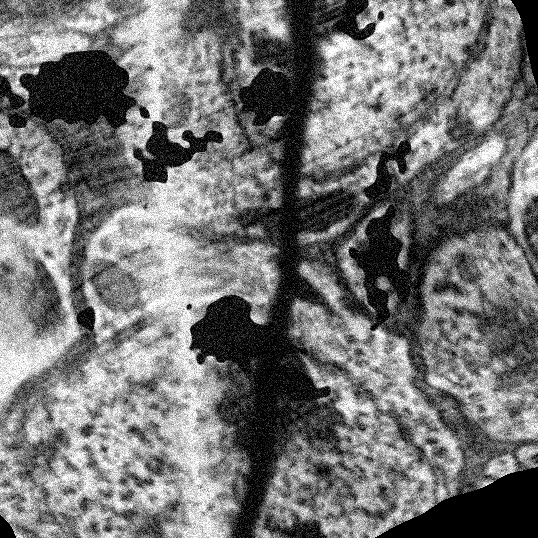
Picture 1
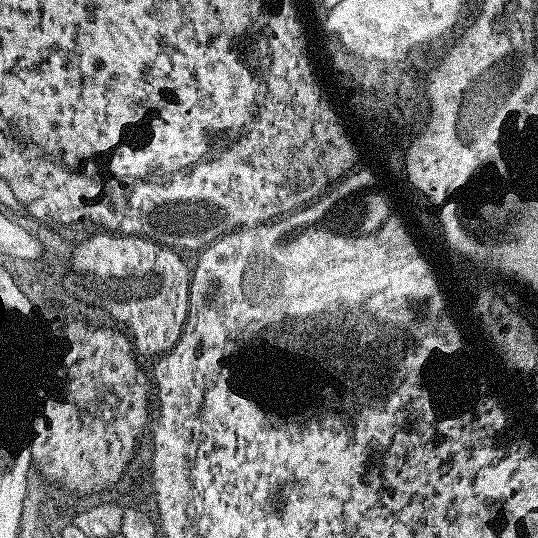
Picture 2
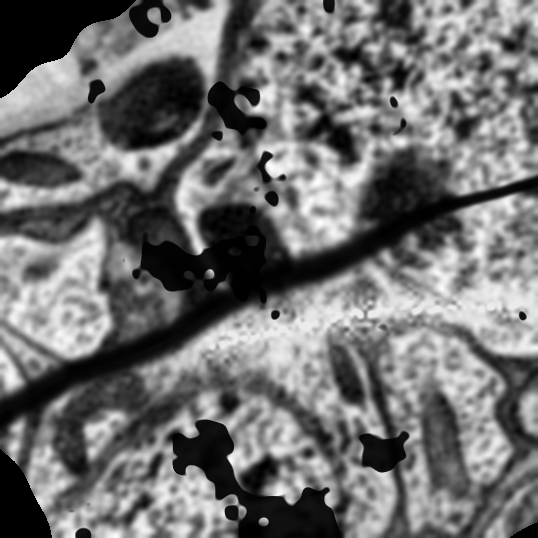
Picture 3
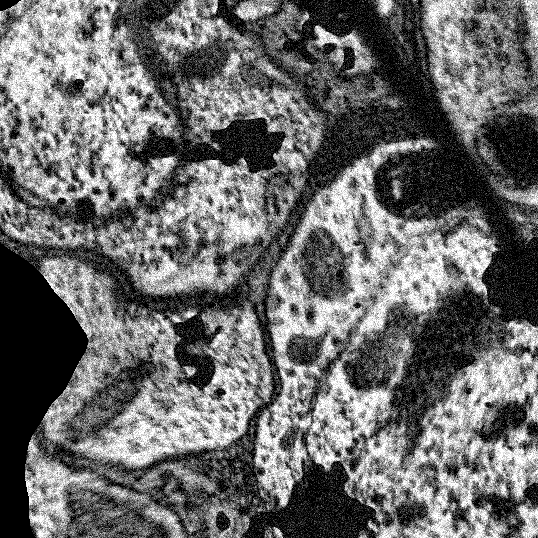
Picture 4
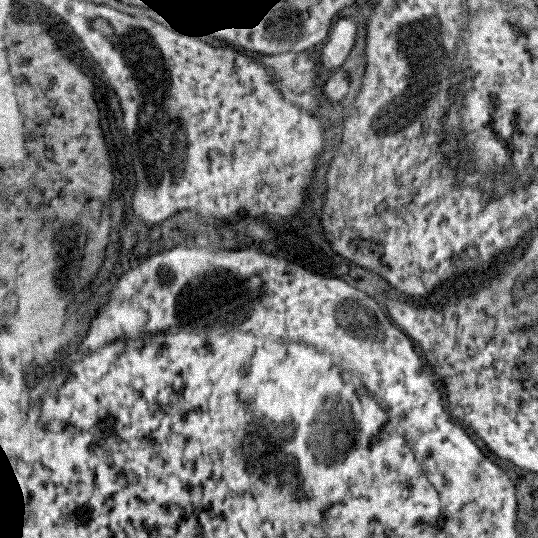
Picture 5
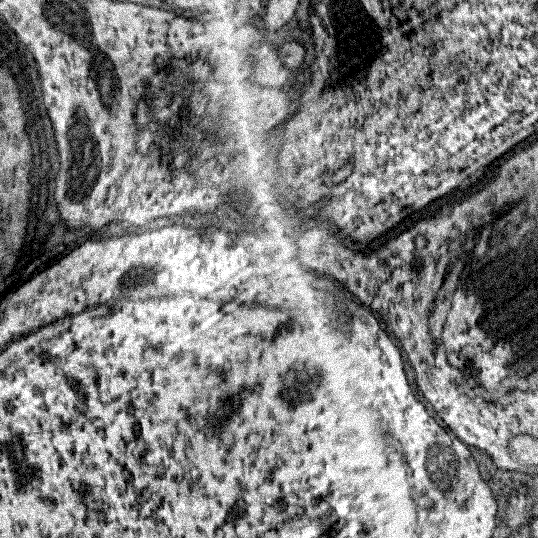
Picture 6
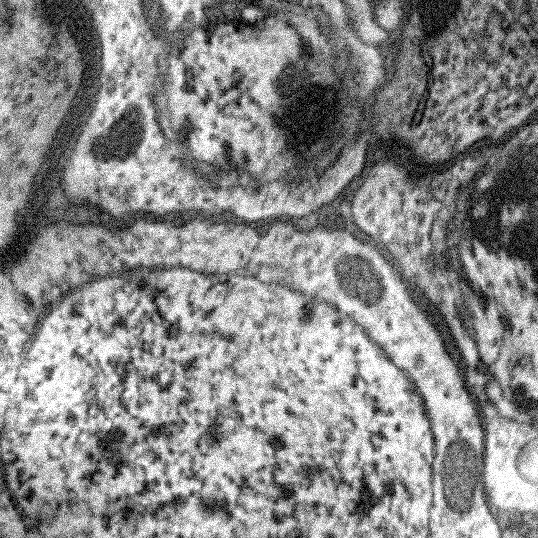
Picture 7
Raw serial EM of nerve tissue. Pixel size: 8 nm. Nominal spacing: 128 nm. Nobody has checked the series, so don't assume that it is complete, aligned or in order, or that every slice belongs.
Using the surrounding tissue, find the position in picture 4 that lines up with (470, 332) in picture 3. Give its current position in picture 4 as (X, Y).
(279, 403)

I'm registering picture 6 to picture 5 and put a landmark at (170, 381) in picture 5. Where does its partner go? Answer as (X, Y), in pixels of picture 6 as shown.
(106, 350)

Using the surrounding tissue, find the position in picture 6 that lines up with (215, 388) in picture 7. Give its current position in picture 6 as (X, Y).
(183, 431)

